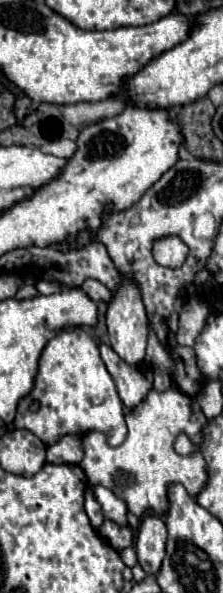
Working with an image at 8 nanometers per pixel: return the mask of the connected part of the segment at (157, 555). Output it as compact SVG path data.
M157 514L143 516L135 540L135 552L141 568L147 574L159 572L161 562L165 558L165 540L167 540L167 528L161 516Z

